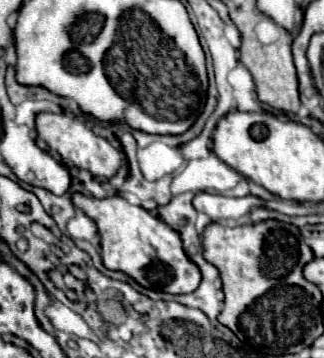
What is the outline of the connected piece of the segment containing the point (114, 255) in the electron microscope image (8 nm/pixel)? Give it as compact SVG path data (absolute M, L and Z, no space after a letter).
M73 194L73 204L97 224L105 268L123 272L137 284L159 292L187 294L197 290L201 282L199 268L187 258L179 234L171 230L159 216L147 212L141 206L129 204L121 196L99 200L85 194Z

